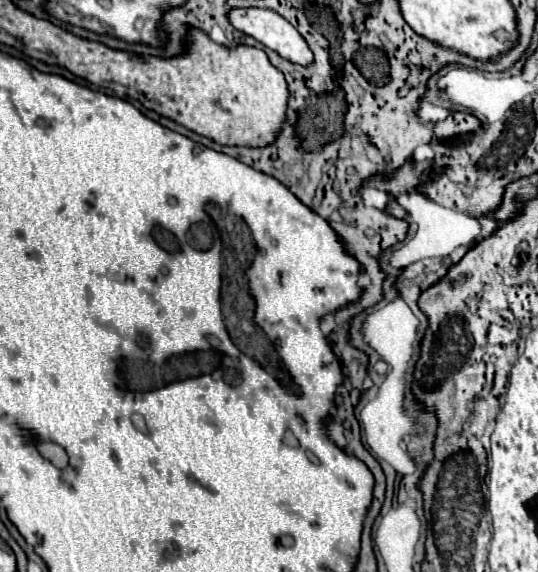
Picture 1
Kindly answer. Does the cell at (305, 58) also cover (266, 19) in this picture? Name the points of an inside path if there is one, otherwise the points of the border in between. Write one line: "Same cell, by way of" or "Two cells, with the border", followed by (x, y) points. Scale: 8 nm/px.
Same cell, by way of (295, 51)

